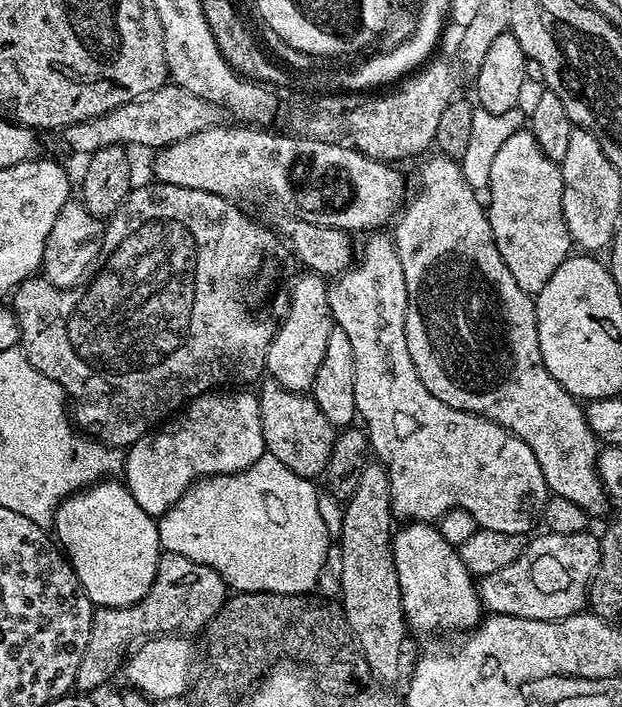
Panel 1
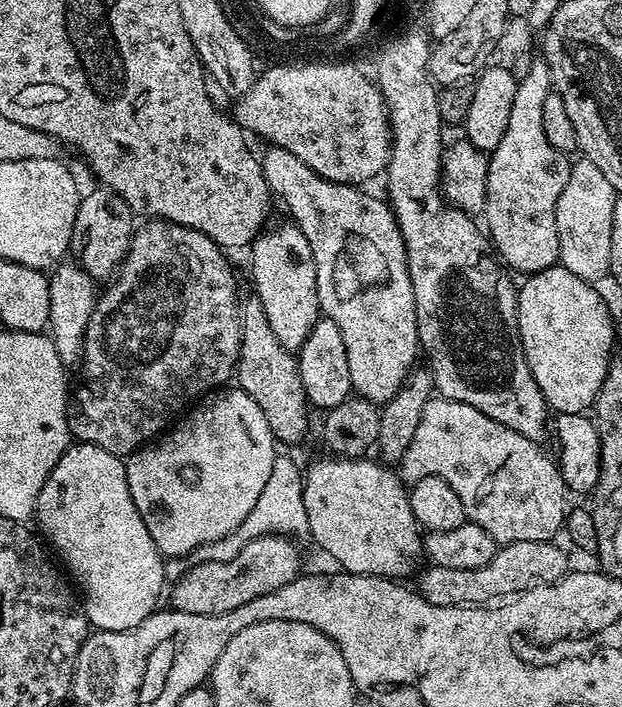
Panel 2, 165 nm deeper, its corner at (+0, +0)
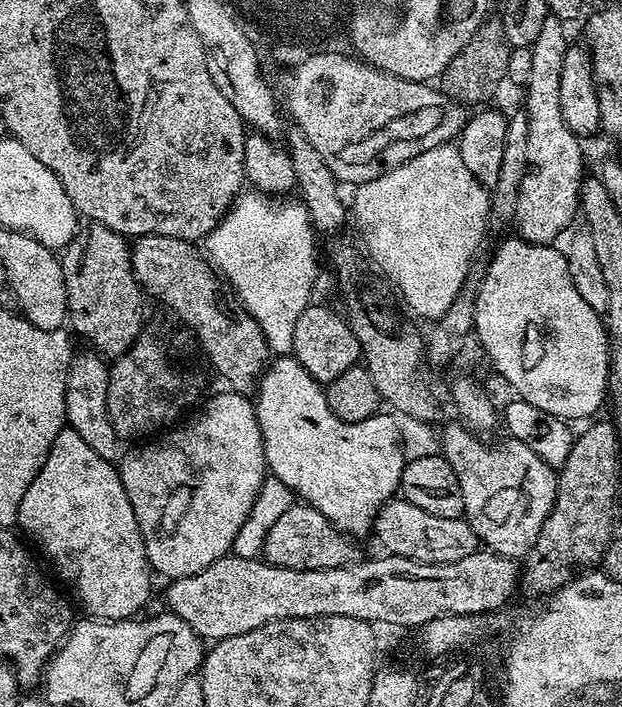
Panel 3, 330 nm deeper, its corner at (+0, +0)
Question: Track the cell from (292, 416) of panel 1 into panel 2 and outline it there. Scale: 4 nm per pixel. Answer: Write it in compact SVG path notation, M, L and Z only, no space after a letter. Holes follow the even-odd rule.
M245 299L242 304L240 326L240 360L236 363L235 383L266 414L272 435L281 445L296 444L308 432L308 412L310 405L306 390L302 386L302 374L297 357L288 351L274 335L274 330L266 322L266 310L262 310L259 300Z

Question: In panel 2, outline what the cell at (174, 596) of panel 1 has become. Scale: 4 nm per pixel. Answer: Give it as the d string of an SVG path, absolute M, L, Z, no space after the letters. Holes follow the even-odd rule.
M259 536L240 547L237 556L228 560L205 560L193 563L189 572L180 576L180 581L172 588L171 607L186 614L226 614L246 606L246 602L262 594L276 592L278 586L286 586L301 575L300 548L291 536Z

